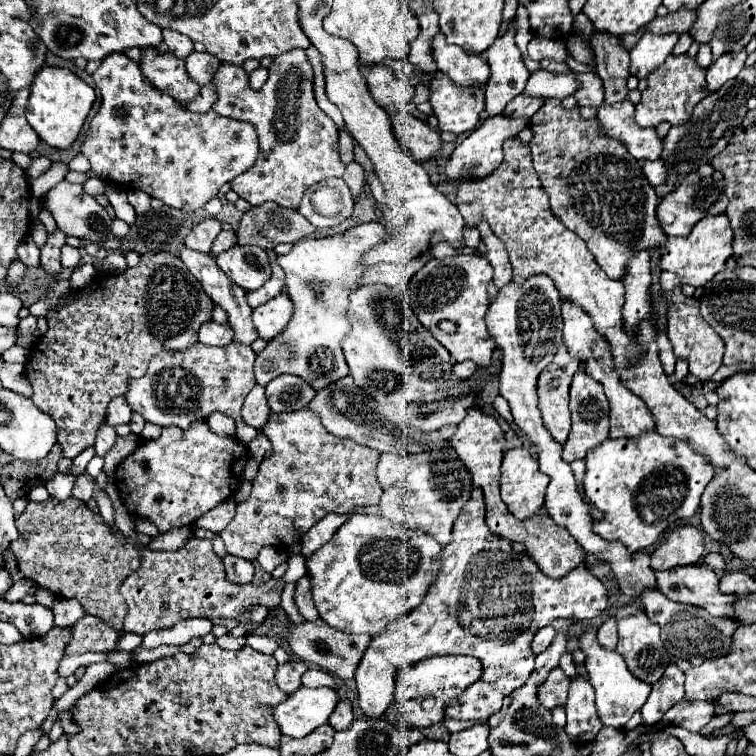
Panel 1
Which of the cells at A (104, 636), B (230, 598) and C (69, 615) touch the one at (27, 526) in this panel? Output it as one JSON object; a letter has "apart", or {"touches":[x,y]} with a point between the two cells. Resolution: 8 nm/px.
{"A":{"touches":[103,622]},"B":{"touches":[121,593]},"C":{"touches":[77,600]}}

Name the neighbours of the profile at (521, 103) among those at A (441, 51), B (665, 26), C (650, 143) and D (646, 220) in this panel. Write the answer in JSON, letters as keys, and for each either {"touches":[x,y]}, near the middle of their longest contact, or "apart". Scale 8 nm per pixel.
{"A":"apart","B":"apart","C":"apart","D":{"touches":[537,110]}}

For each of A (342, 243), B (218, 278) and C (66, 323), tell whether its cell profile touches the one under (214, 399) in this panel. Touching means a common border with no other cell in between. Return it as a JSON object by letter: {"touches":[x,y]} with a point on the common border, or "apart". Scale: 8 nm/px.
{"A":{"touches":[253,369]},"B":{"touches":[241,342]},"C":{"touches":[151,359]}}

